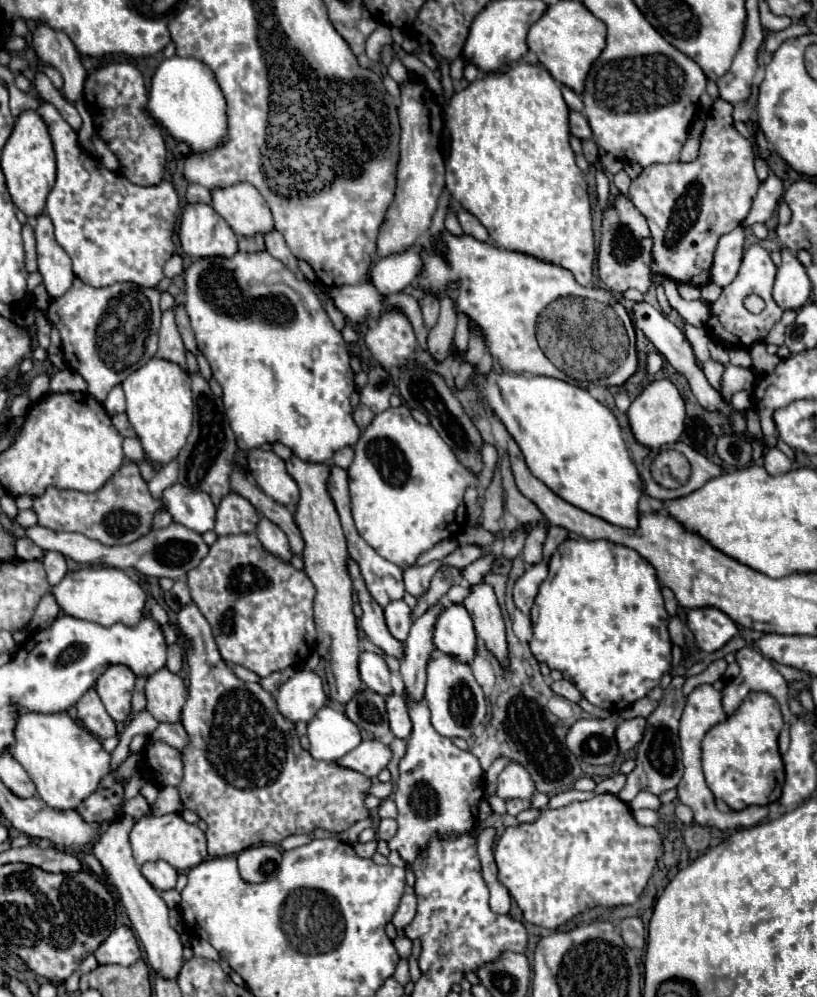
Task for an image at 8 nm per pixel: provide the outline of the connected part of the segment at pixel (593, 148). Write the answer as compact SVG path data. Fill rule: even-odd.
M590 139L590 141L582 141L582 147L584 147L584 157L590 165L594 165L598 161L598 145Z

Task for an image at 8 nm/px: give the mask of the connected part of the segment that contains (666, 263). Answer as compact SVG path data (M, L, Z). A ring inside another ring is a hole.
M716 99L710 111L712 115L706 119L696 161L648 165L630 185L630 201L646 217L652 233L656 271L676 283L696 287L710 283L710 267L718 239L742 225L760 187L754 171L754 141L734 129L732 109L730 103Z

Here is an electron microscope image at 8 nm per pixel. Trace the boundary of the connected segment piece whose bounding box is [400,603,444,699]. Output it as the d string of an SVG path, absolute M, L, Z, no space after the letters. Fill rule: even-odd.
M436 603L422 617L418 617L410 629L408 639L404 641L404 659L400 661L400 673L404 677L406 691L410 697L418 699L424 695L426 685L426 665L430 661L430 653L434 651L432 631L438 615L442 613L442 605Z

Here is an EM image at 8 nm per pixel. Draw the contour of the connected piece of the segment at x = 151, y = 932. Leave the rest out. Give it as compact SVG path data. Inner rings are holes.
M122 815L120 819L112 821L108 825L108 829L100 835L100 839L92 845L92 853L102 863L102 867L108 871L110 885L114 885L118 889L120 903L126 909L126 913L128 913L128 917L132 921L132 929L136 931L140 943L142 943L142 949L148 955L146 959L148 959L150 967L156 971L158 977L176 981L178 975L180 975L180 969L182 969L182 961L184 961L182 959L182 949L184 947L182 947L180 935L168 923L170 917L168 917L166 903L162 901L160 893L142 877L140 867L132 857L128 835L130 835L134 823L136 821L130 815Z

